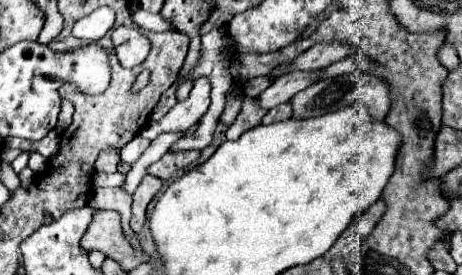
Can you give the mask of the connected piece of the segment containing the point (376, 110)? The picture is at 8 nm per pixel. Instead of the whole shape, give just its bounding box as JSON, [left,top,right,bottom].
[290,74,390,122]

